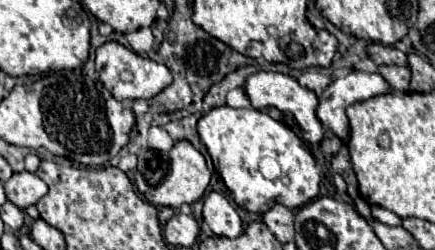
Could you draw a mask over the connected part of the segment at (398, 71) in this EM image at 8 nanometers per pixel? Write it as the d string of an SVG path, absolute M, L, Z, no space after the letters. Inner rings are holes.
M381 64L381 66L377 66L377 72L387 80L387 84L391 86L393 92L407 92L409 90L409 80L411 80L409 68Z

